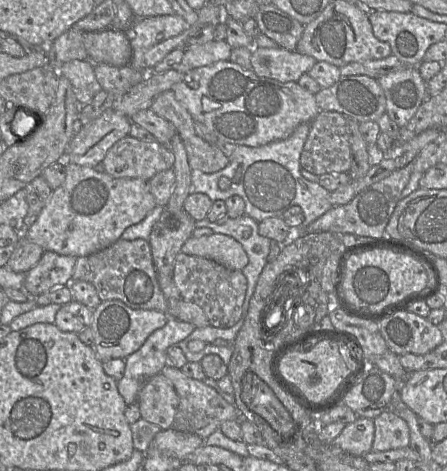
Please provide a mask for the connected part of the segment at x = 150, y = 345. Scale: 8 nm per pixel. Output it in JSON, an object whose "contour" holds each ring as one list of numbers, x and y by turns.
{"contour":[[169,317,162,328,151,333,137,351,124,359,125,371,117,388,127,405,137,403,143,380,159,374,167,365,167,349,195,329,191,323]]}

